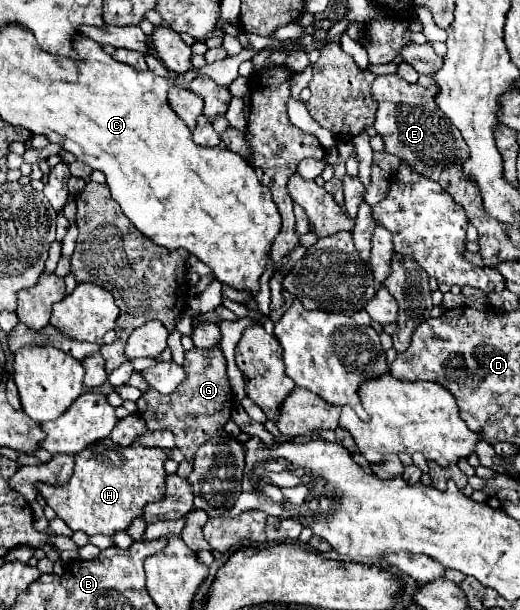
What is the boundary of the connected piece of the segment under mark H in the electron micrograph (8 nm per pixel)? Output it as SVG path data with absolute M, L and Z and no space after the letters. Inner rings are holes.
M105 437L101 441L93 441L87 449L75 455L75 471L69 483L37 483L35 487L69 529L85 531L87 535L113 535L115 531L127 529L131 519L143 513L145 503L159 501L163 497L165 459L163 449L159 447L145 447L139 441L133 441L129 447L121 447Z

